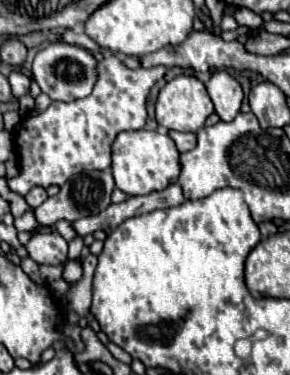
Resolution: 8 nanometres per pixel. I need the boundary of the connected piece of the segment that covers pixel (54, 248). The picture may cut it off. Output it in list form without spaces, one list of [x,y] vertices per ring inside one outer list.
[[[58,232],[34,234],[26,244],[26,250],[36,264],[58,266],[68,260],[68,242]]]

